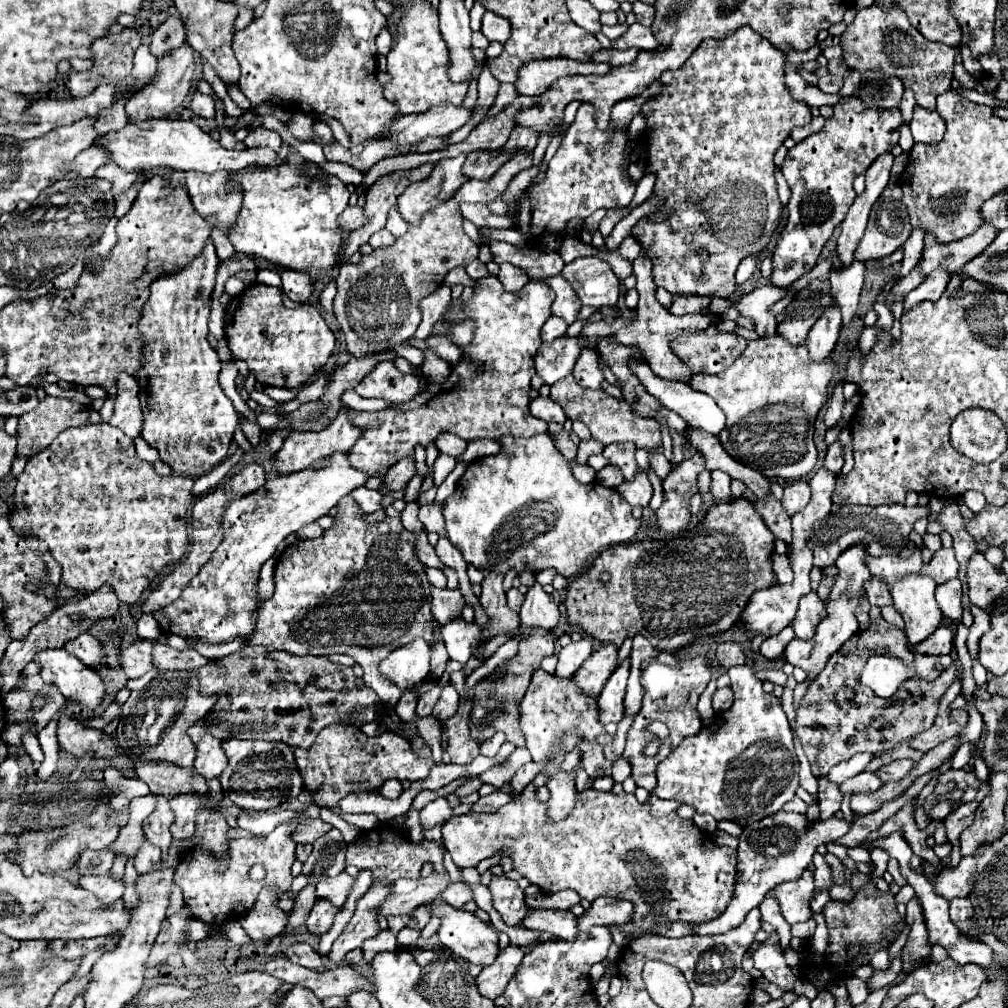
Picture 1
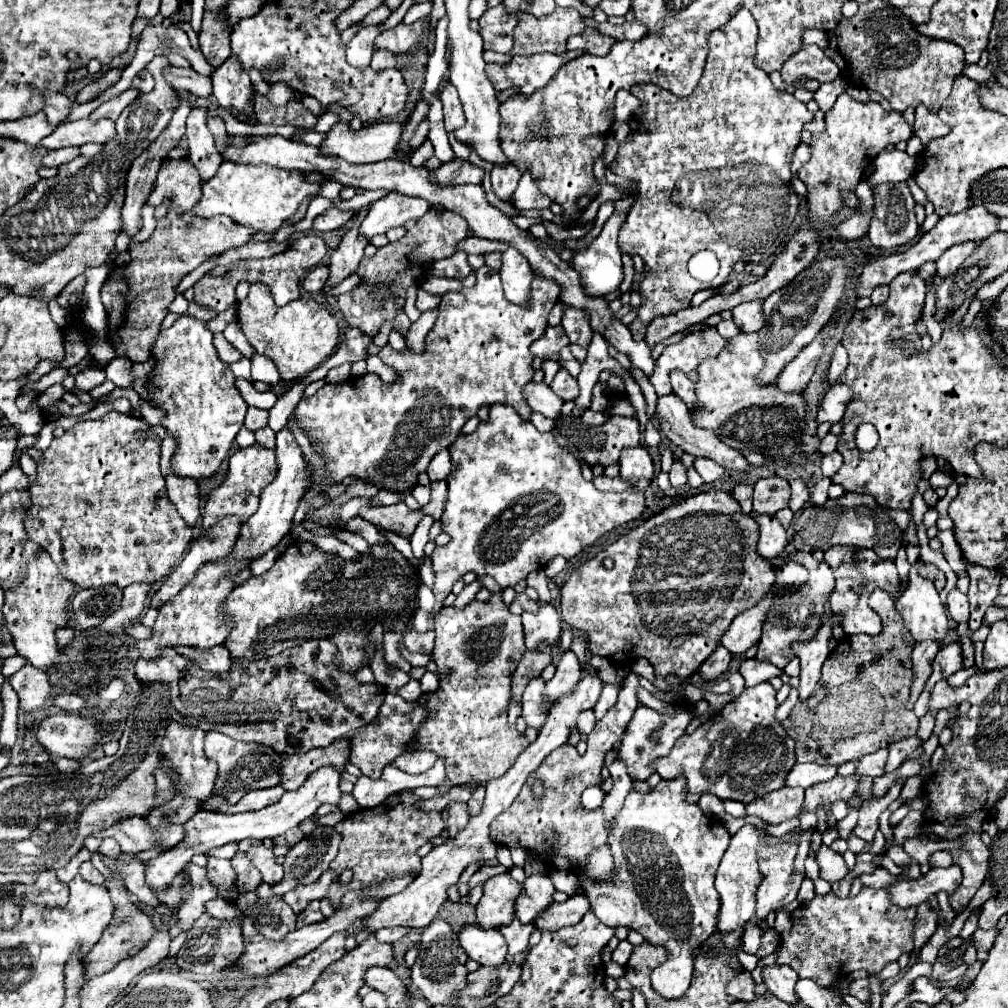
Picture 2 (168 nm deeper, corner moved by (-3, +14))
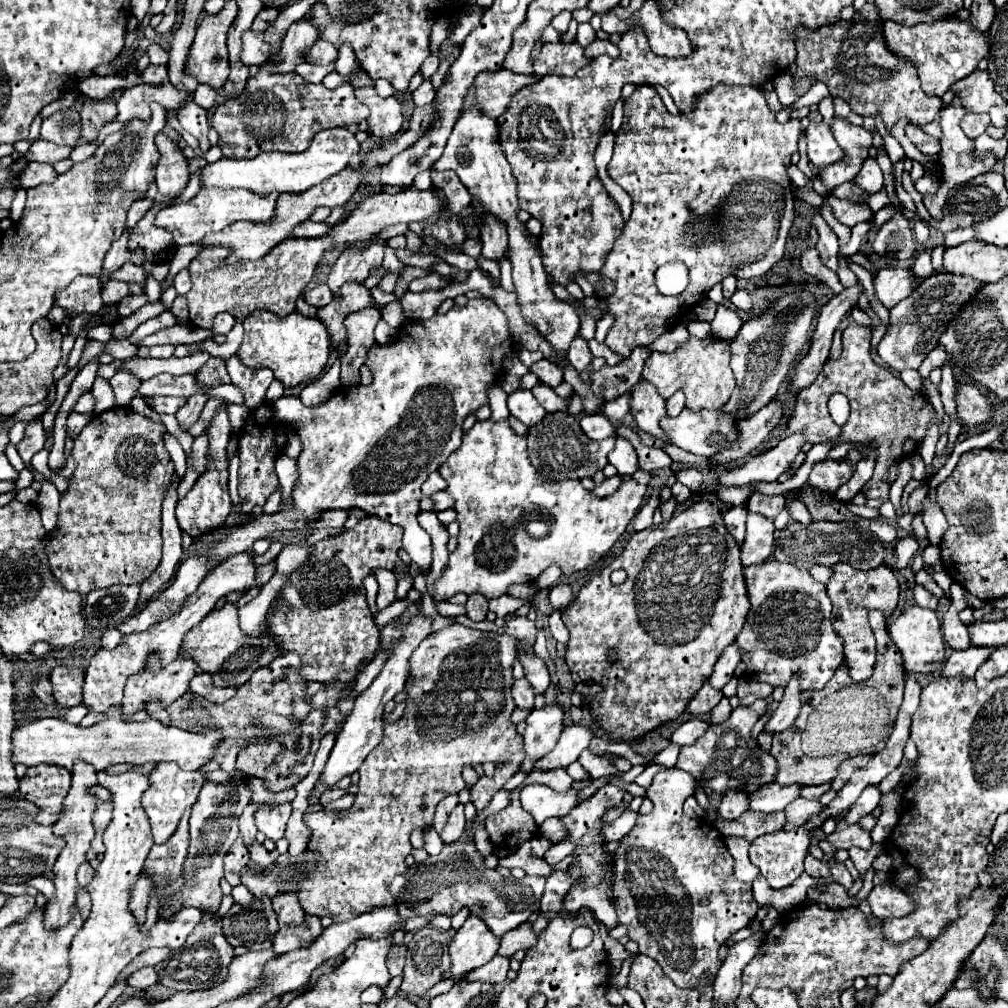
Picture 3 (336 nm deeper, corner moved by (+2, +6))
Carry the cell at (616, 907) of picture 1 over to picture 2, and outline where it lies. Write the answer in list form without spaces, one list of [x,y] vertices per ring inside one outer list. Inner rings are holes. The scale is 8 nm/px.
[[[572,895],[564,903],[552,903],[552,909],[548,909],[548,913],[544,913],[534,927],[540,931],[558,931],[560,927],[576,925],[588,909],[590,903],[586,895]]]

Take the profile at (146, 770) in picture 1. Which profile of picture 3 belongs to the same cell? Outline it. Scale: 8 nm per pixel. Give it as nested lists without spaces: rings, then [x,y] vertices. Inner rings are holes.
[[[290,803],[273,805],[271,809],[257,809],[255,823],[257,829],[271,841],[279,841],[284,837],[288,819],[292,813]]]

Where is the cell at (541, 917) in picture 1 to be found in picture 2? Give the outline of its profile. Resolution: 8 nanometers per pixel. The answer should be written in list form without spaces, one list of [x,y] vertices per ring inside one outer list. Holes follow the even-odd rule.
[[[530,875],[530,877],[526,877],[524,879],[524,883],[522,883],[522,893],[520,893],[520,897],[516,899],[516,919],[520,921],[520,923],[532,923],[534,919],[536,919],[536,915],[540,913],[540,911],[544,911],[550,903],[552,903],[552,893],[556,891],[554,889],[554,885],[552,885],[552,881],[550,881],[550,877],[548,875]]]

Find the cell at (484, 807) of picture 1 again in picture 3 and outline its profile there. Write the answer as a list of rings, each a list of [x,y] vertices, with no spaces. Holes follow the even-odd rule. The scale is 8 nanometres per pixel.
[[[459,803],[459,805],[453,809],[453,813],[451,813],[451,817],[449,817],[449,821],[447,821],[447,825],[445,825],[443,833],[441,833],[443,843],[453,843],[453,841],[457,841],[457,839],[463,835],[463,829],[465,829],[463,807],[465,807],[465,805]]]

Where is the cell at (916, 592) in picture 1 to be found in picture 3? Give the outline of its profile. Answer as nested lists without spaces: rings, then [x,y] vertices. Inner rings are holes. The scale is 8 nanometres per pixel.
[[[911,605],[909,609],[905,609],[899,617],[893,617],[887,625],[887,631],[893,639],[893,643],[901,649],[903,653],[903,667],[909,673],[931,673],[937,671],[941,667],[941,663],[947,657],[947,645],[943,641],[943,633],[941,633],[941,621],[937,617],[935,611],[919,607],[919,605]]]

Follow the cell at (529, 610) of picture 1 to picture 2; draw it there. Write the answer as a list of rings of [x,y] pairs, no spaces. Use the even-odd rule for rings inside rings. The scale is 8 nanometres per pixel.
[[[542,605],[538,613],[524,613],[524,641],[526,649],[538,649],[542,643],[554,647],[560,639],[560,615],[554,605]]]

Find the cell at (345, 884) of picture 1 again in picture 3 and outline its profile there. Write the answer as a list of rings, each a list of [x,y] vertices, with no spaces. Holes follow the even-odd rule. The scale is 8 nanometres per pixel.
[[[281,893],[281,897],[273,897],[271,903],[273,903],[273,909],[275,909],[281,925],[301,923],[305,917],[305,911],[297,899],[297,893]]]

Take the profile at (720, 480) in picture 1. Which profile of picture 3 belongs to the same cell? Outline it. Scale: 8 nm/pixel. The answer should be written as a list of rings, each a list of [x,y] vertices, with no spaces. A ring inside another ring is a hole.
[[[695,467],[679,469],[675,475],[677,475],[677,481],[687,485],[691,491],[699,491],[703,487],[703,473],[699,469],[695,469]]]

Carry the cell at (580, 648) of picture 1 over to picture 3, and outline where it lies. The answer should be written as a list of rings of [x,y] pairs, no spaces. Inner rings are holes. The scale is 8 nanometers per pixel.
[[[555,699],[549,705],[543,705],[541,709],[533,709],[527,717],[527,731],[523,735],[525,739],[525,753],[527,757],[539,757],[547,755],[555,743],[559,741],[559,735],[563,731],[563,707]]]

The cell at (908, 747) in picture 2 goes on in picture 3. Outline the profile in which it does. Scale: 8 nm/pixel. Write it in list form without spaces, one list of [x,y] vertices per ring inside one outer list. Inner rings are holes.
[[[877,785],[867,787],[867,789],[861,793],[861,797],[851,805],[851,809],[849,809],[845,821],[847,821],[847,823],[857,823],[863,815],[871,813],[871,811],[877,807],[879,799],[881,799],[881,791],[879,791],[879,787],[877,787]]]

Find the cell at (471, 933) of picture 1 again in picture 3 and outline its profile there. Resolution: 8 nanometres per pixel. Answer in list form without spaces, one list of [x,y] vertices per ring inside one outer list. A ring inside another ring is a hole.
[[[495,955],[487,965],[473,969],[467,973],[467,981],[491,981],[491,983],[501,983],[507,979],[507,969],[509,969],[509,959],[503,955]]]

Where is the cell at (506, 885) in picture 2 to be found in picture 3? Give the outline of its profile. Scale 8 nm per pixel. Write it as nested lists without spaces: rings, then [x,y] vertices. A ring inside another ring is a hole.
[[[471,913],[449,945],[453,965],[445,977],[463,979],[467,971],[491,961],[491,957],[497,955],[499,943],[501,937],[497,937],[477,913]]]

